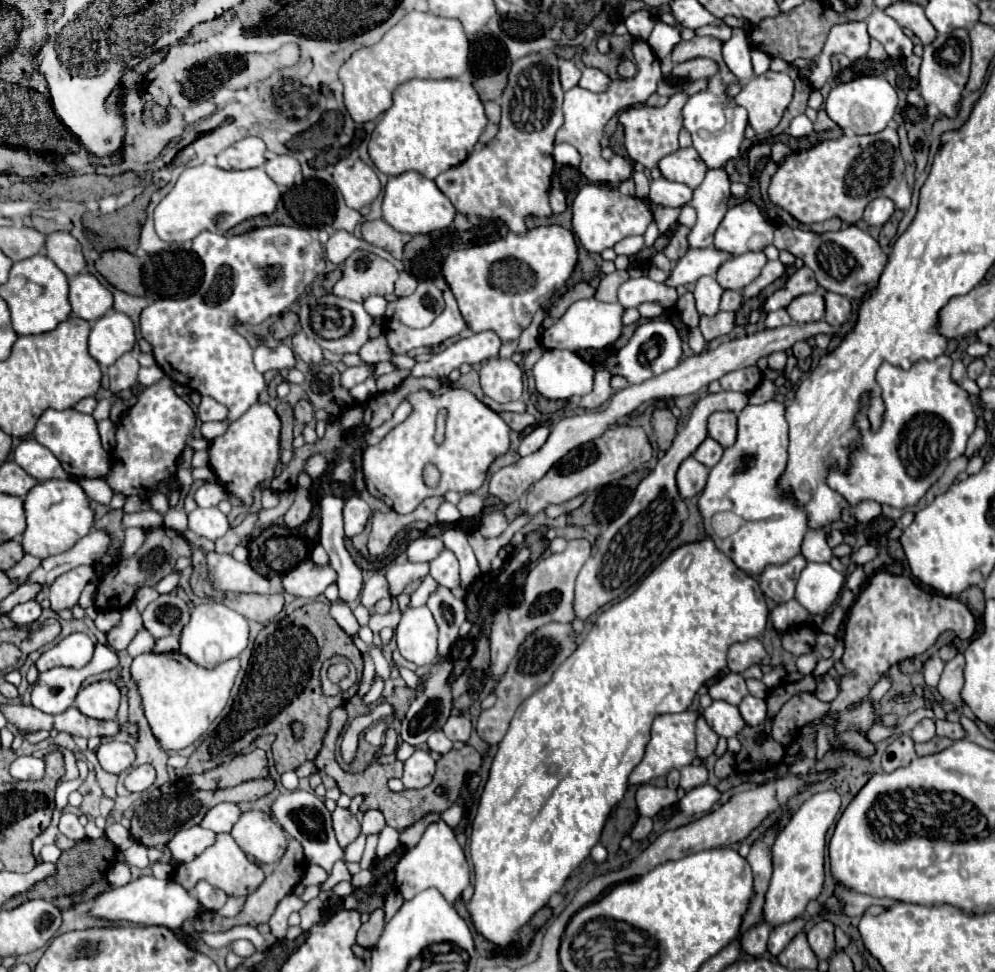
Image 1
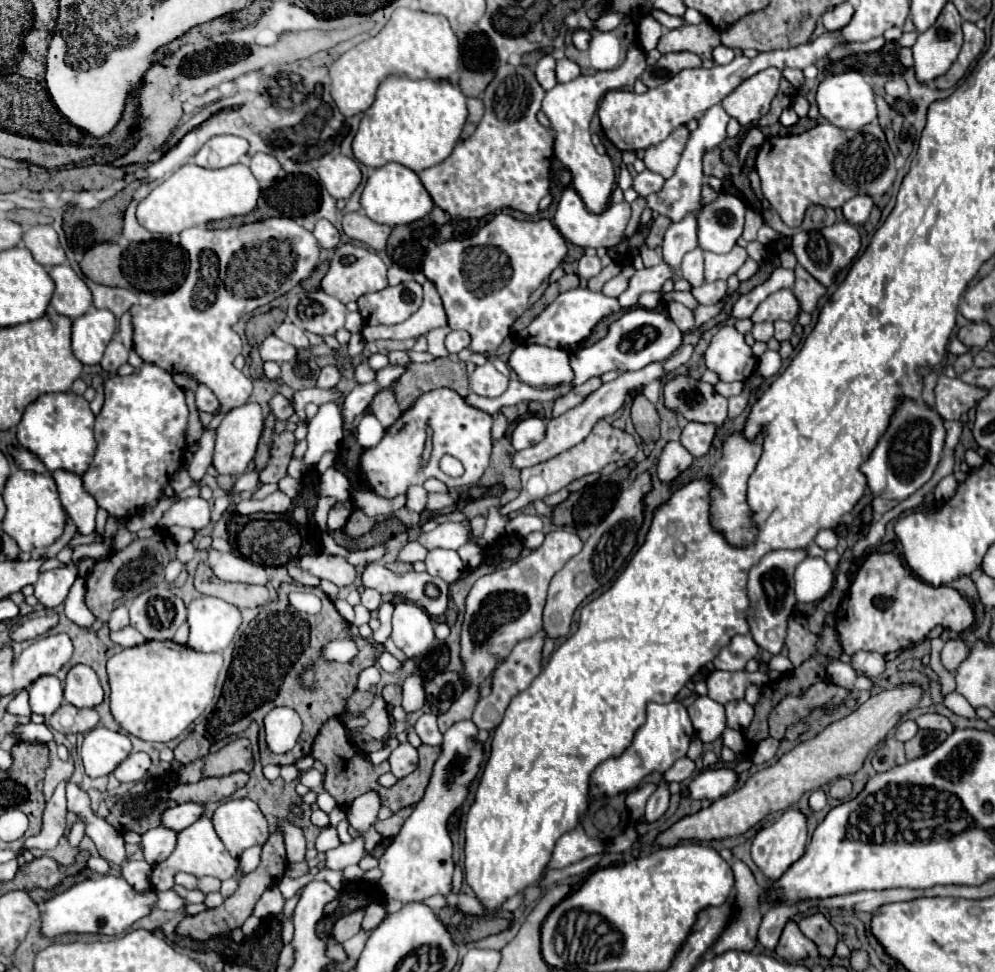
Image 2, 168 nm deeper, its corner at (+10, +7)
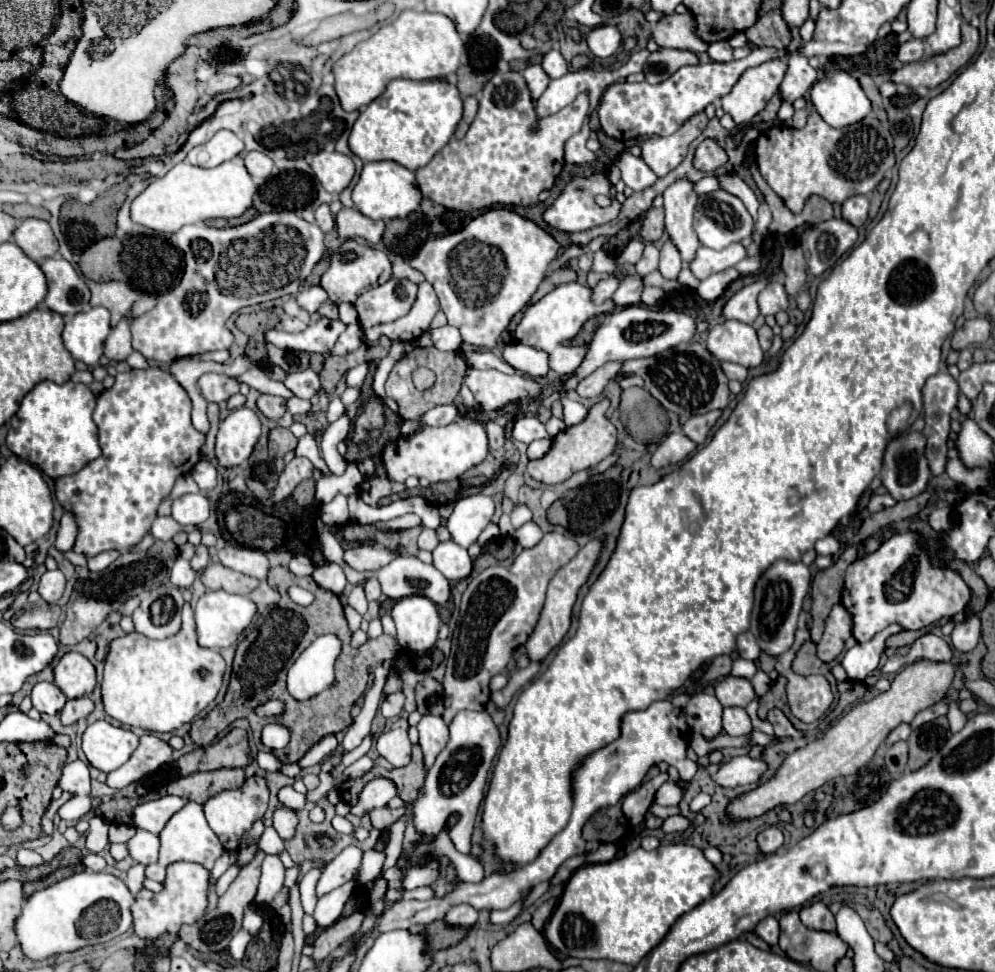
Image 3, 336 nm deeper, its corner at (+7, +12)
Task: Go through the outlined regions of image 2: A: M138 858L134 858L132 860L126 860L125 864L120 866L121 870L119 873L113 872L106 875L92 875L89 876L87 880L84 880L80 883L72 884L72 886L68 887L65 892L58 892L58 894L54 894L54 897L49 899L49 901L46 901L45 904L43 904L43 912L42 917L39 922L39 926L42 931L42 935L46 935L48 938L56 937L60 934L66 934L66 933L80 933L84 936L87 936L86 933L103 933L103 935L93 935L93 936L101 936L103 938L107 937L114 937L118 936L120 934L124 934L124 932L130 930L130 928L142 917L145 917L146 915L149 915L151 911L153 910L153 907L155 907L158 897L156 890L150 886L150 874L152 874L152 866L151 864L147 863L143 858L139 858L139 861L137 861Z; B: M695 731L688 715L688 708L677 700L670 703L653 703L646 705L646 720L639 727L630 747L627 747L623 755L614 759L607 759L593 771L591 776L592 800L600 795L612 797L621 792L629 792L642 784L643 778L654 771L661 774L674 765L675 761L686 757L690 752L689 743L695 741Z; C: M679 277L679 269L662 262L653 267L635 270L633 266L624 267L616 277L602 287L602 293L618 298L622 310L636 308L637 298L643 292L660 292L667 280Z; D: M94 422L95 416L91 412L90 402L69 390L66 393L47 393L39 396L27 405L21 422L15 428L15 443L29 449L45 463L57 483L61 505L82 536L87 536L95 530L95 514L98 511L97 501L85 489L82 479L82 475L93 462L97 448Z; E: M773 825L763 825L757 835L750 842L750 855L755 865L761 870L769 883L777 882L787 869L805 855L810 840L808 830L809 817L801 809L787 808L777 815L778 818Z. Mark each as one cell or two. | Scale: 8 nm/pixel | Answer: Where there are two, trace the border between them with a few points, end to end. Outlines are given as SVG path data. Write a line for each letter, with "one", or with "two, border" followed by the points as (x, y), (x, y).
A: two, border (118, 874), (137, 890), (140, 891), (149, 886)
B: one
C: two, border (636, 270), (628, 280), (627, 288), (617, 297)
D: two, border (50, 472), (57, 468), (64, 468), (81, 476)
E: one

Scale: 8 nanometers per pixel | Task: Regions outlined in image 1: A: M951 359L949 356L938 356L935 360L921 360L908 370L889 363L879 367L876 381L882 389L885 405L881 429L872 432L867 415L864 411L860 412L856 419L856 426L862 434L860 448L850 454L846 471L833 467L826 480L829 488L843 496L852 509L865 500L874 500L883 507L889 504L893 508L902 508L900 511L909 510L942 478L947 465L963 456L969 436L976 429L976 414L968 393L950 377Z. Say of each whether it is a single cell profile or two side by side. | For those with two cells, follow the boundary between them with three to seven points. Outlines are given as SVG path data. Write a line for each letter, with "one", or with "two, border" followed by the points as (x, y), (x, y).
A: one

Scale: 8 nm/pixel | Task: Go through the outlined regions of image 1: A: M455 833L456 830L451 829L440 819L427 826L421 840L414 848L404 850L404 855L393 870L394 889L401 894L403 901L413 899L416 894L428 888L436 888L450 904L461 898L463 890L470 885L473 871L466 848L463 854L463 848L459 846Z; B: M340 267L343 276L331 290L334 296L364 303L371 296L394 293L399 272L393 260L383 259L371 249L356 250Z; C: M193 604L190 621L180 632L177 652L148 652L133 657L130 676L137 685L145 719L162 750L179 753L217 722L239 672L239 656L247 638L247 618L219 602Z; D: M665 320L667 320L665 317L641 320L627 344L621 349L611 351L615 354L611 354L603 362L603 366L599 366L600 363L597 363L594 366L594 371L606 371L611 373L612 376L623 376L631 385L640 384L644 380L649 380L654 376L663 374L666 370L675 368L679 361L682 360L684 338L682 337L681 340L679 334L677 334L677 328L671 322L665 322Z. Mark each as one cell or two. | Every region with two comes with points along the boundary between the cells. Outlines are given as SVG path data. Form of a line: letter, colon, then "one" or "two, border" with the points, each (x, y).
A: one
B: one
C: two, border (177, 651), (183, 653), (199, 666), (207, 668), (211, 668), (231, 657), (234, 658)
D: one

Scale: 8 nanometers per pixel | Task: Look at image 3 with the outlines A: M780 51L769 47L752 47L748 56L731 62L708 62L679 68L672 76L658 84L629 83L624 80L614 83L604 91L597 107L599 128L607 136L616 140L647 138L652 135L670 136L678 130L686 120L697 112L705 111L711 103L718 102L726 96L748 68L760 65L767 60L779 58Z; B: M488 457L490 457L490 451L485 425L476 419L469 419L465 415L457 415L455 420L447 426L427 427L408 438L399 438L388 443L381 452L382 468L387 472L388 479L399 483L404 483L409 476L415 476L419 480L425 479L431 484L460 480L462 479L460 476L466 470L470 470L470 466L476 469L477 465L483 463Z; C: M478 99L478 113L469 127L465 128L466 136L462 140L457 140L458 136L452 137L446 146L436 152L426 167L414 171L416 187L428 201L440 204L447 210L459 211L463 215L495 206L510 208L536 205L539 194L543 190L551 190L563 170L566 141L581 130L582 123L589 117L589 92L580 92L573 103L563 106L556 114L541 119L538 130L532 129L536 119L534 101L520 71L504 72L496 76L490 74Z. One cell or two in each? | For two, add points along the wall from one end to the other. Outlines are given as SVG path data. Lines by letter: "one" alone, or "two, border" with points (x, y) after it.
A: one
B: one
C: one

